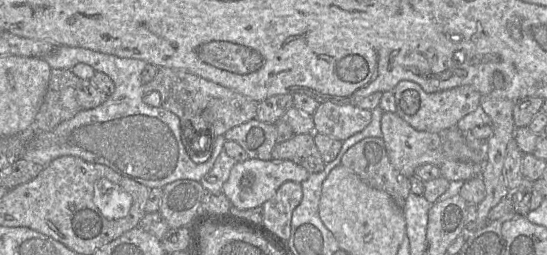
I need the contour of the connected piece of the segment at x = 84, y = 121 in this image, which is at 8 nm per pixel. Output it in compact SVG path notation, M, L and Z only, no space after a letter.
M59 46L55 51L44 58L52 69L72 69L78 63L85 63L95 71L106 73L115 84L114 92L101 105L93 109L81 110L73 118L56 126L53 130L36 135L26 146L23 154L18 159L32 161L43 167L54 159L71 155L87 162L106 165L119 173L150 189L163 188L165 185L177 180L193 180L199 182L213 167L219 154L223 150L226 139L219 135L214 141L214 149L210 158L204 163L194 163L189 157L182 142L180 119L163 107L152 107L143 101L143 83L141 72L147 63L141 59L123 58L111 54L93 51L83 47Z

